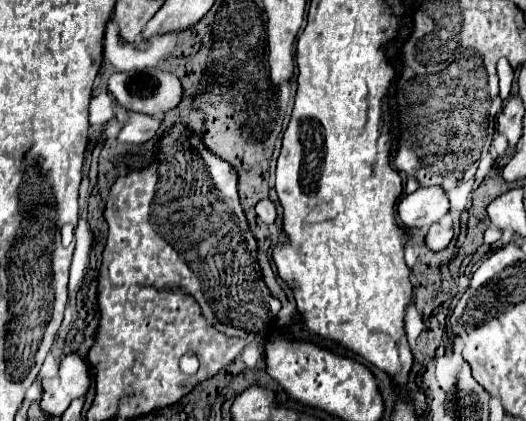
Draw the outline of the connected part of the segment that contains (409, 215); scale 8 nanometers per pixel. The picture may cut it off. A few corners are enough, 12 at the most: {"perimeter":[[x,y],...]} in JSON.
{"perimeter":[[441,187],[403,195],[397,215],[409,229],[437,223],[449,211]]}

